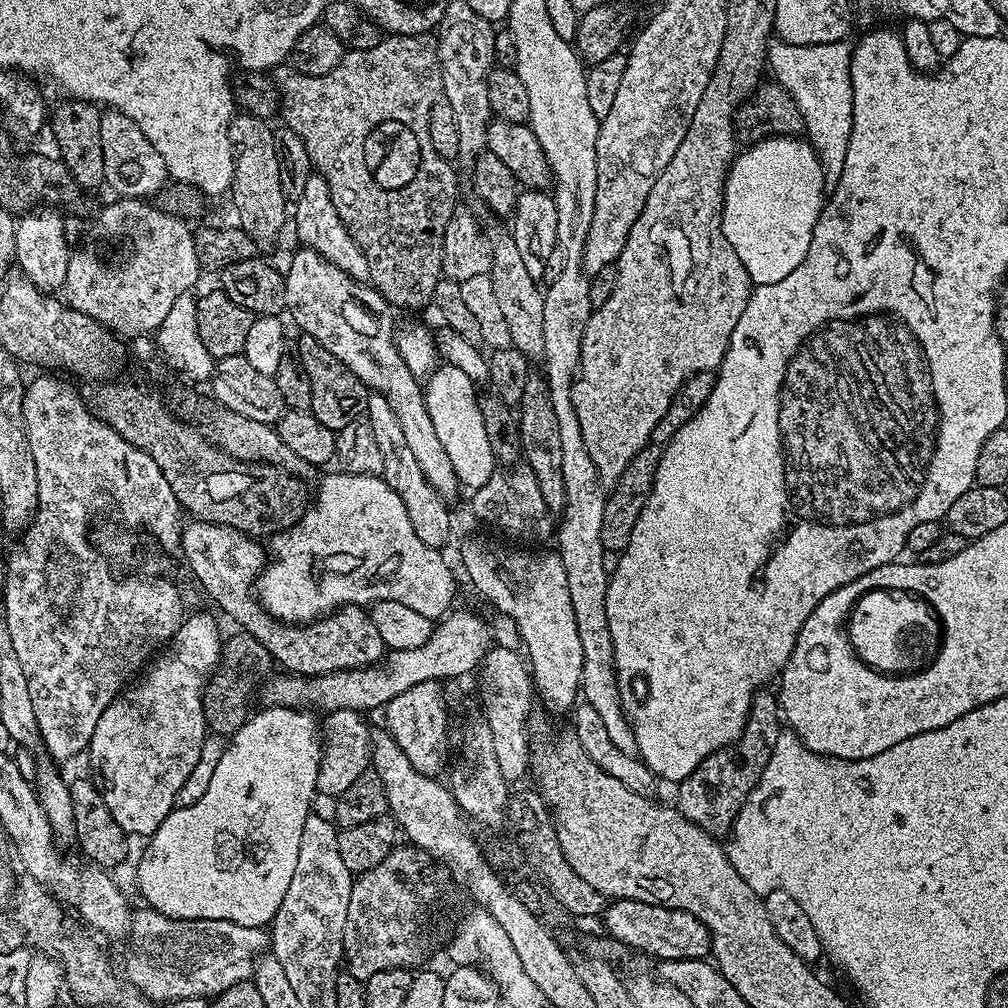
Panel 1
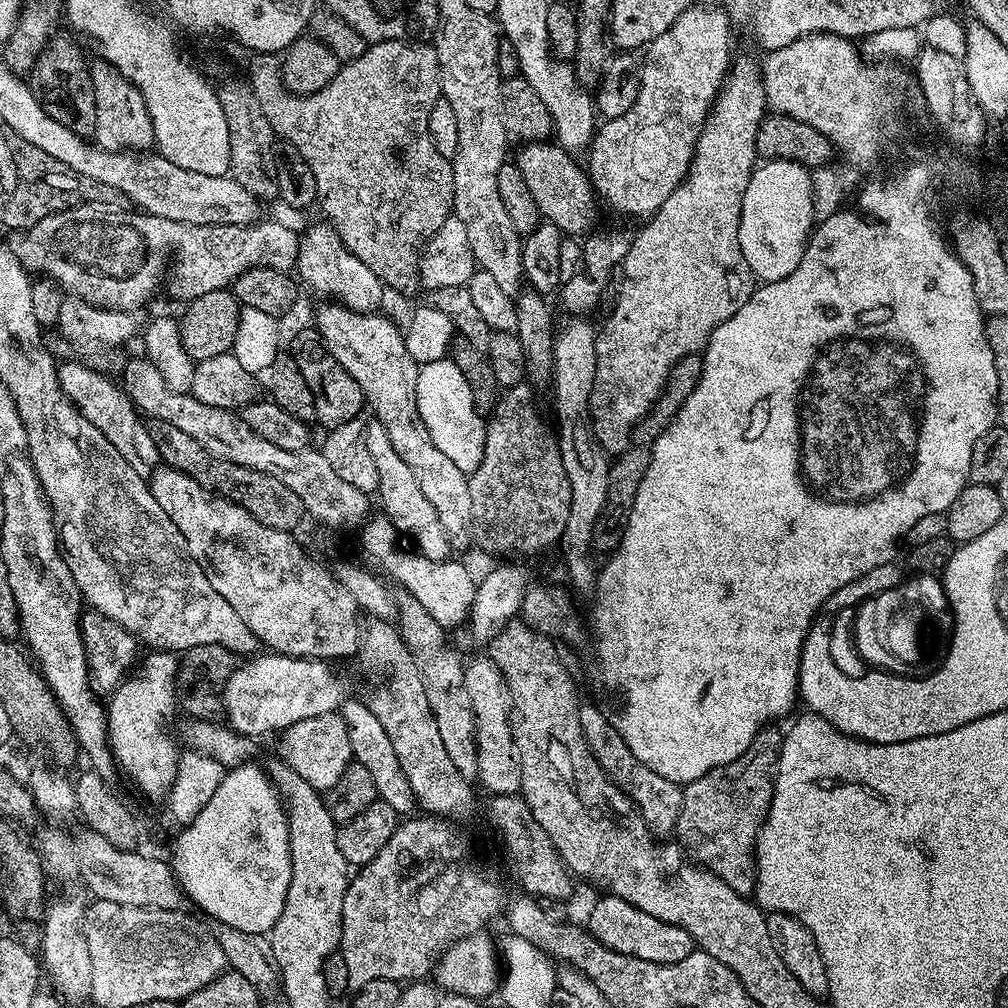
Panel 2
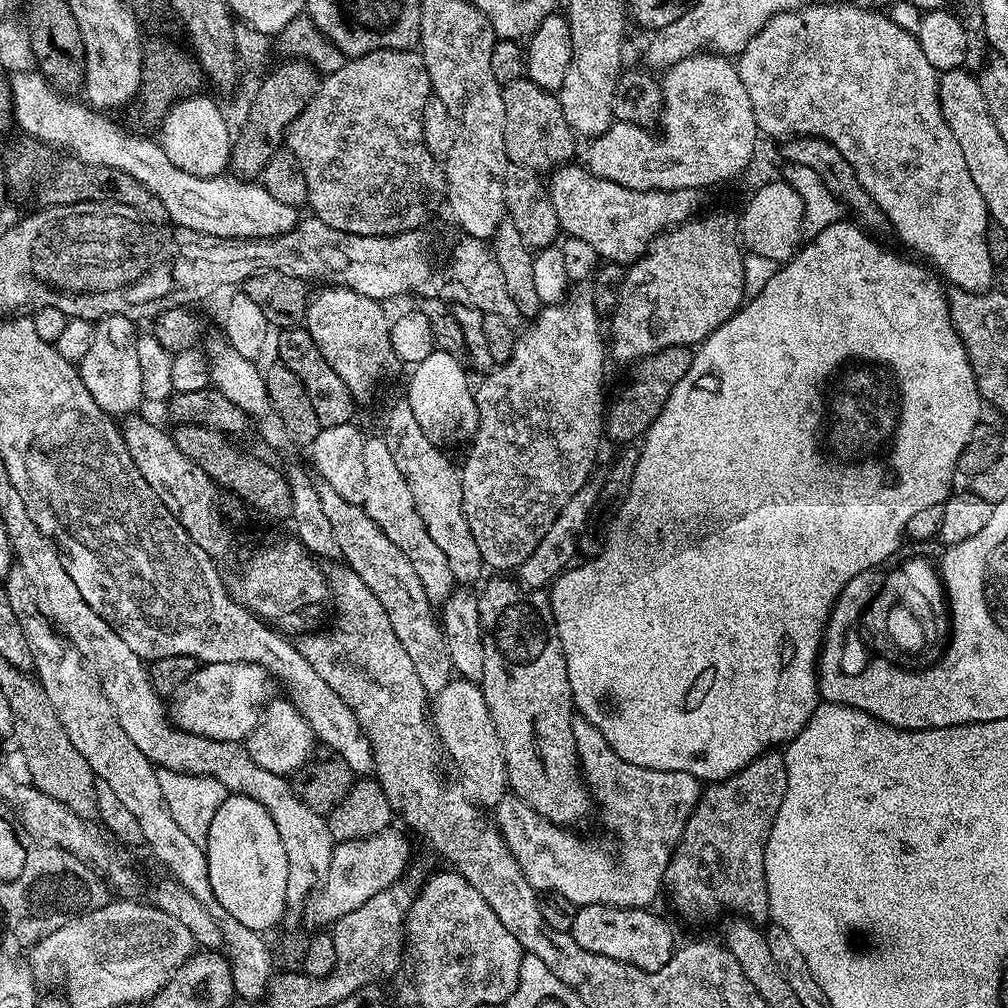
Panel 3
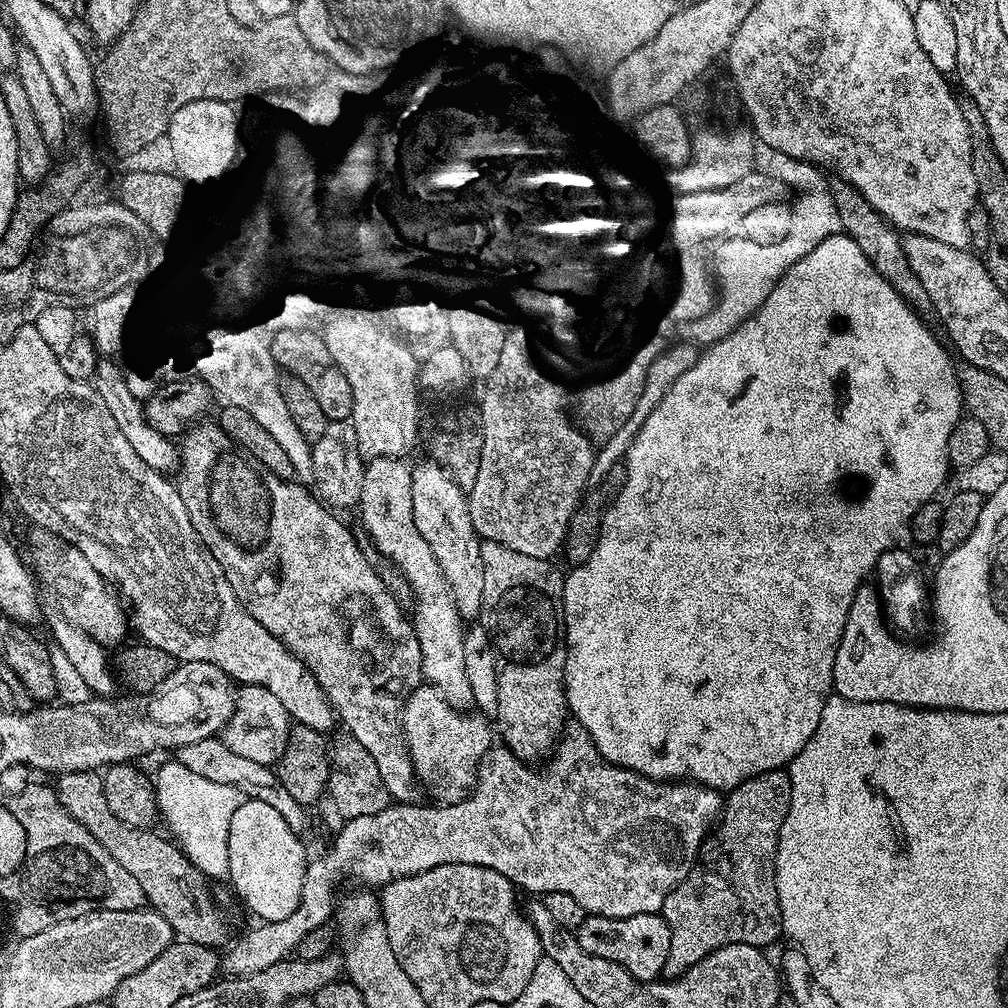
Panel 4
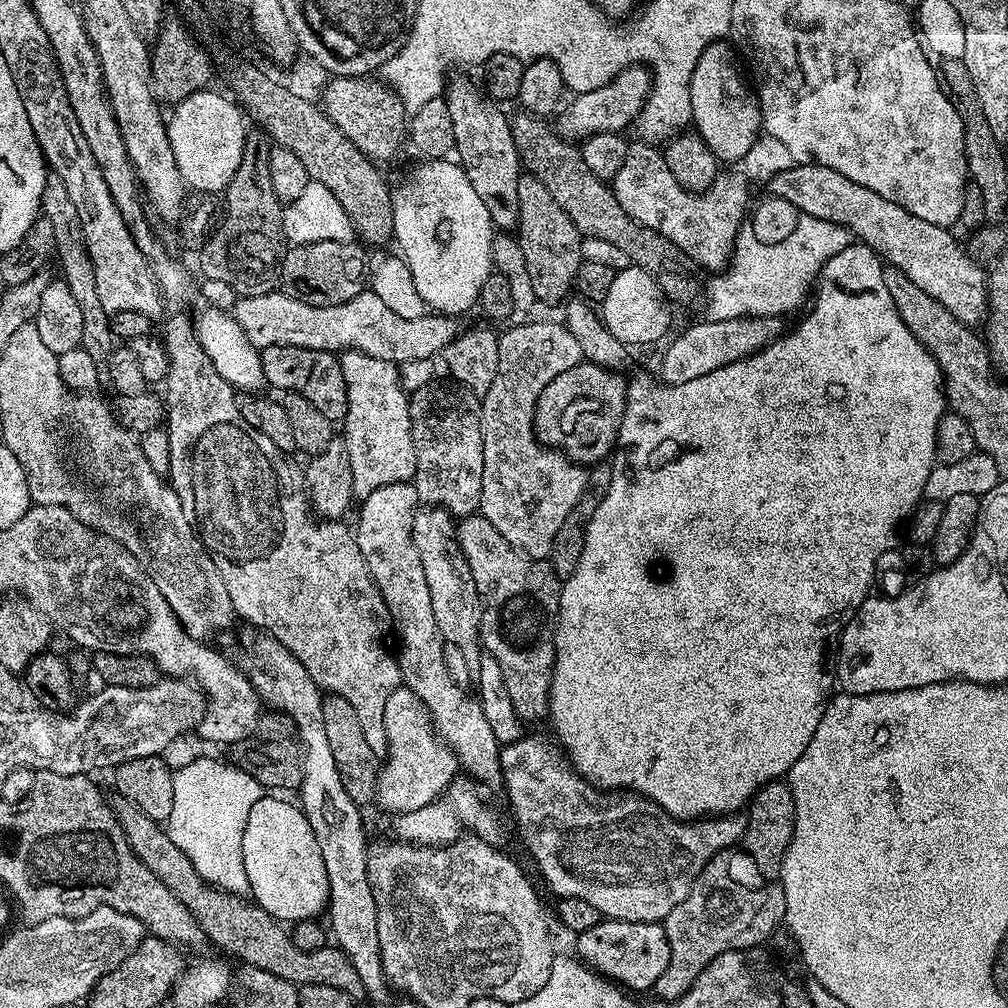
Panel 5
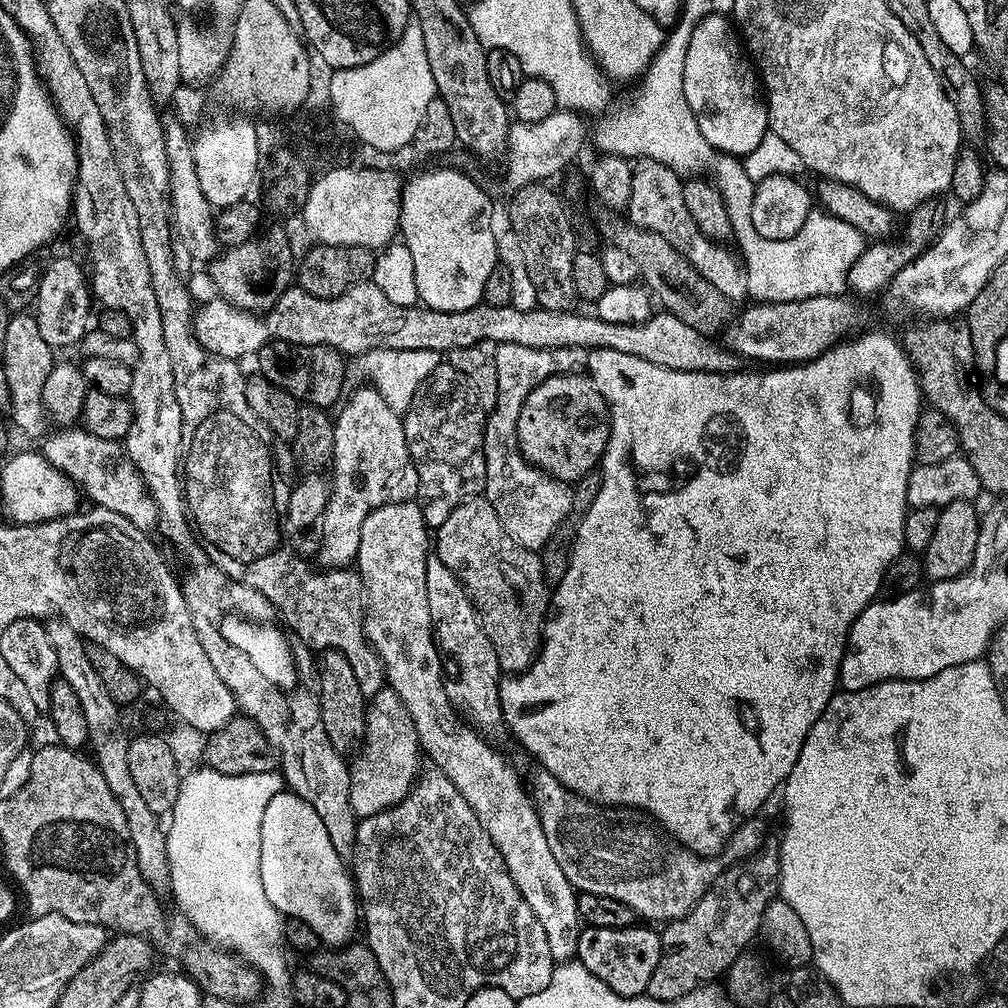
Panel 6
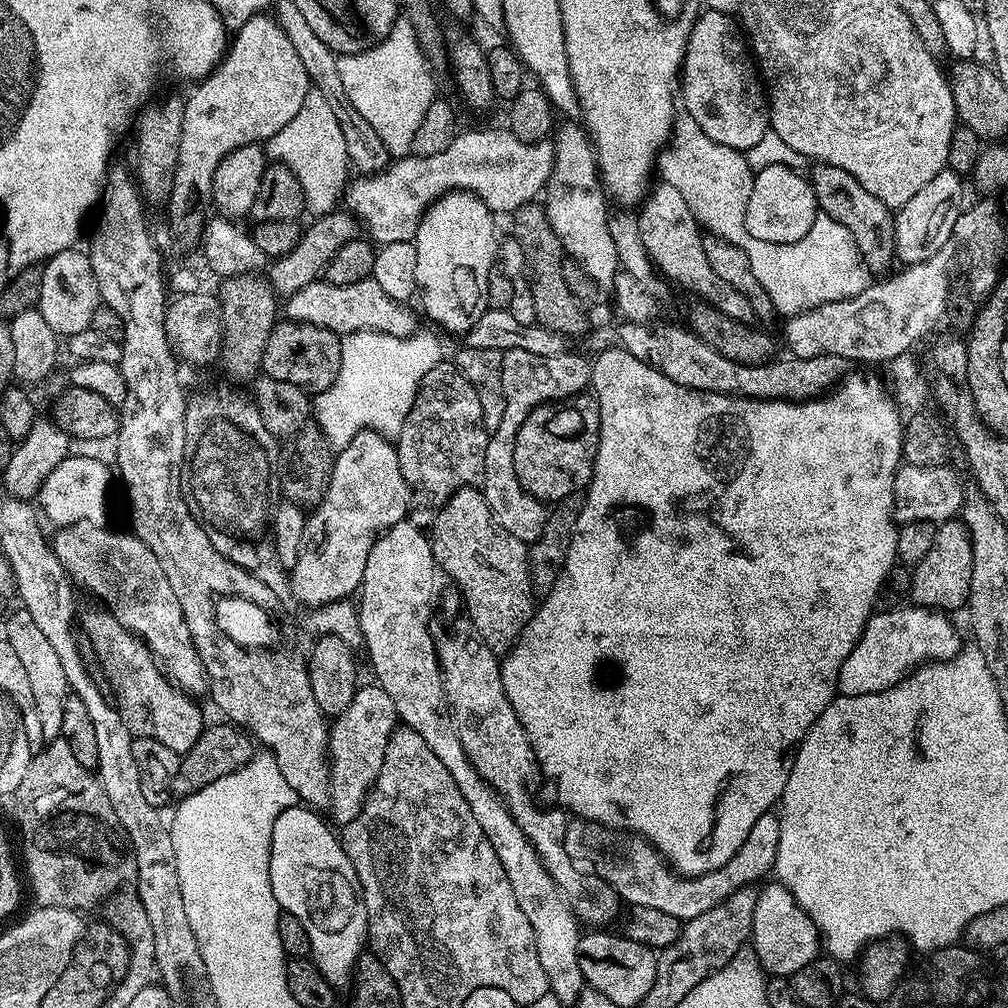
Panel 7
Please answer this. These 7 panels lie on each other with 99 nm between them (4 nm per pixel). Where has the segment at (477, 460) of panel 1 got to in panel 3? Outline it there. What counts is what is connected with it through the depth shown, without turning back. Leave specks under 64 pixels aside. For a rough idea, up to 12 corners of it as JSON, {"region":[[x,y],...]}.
{"region":[[433,350],[406,399],[426,438],[471,441],[473,385],[461,357]]}

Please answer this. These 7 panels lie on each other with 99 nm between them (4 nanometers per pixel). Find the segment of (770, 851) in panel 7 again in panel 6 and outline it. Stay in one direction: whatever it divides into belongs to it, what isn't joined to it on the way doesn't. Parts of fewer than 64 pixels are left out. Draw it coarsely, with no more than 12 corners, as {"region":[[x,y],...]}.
{"region":[[540,770],[530,795],[577,893],[685,916],[766,843],[745,820],[700,856],[647,812]]}

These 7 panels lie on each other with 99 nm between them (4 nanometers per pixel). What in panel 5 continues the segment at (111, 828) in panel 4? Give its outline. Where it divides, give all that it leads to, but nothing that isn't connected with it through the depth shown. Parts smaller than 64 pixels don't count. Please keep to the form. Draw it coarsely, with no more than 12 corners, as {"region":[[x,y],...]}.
{"region":[[114,813],[133,854],[211,943],[294,985],[365,995],[341,948],[298,950],[243,895],[207,884],[157,821]]}

